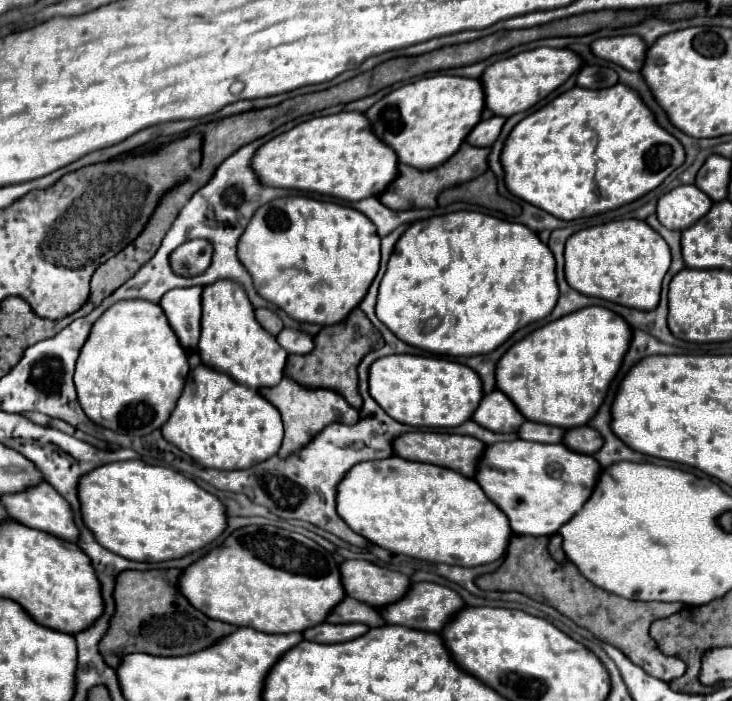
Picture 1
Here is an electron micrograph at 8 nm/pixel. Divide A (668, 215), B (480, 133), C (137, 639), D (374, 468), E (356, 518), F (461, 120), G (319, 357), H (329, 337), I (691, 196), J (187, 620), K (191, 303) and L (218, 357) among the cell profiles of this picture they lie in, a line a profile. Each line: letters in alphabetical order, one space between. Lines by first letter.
A I
B
C J
D E
F
G H
K
L

